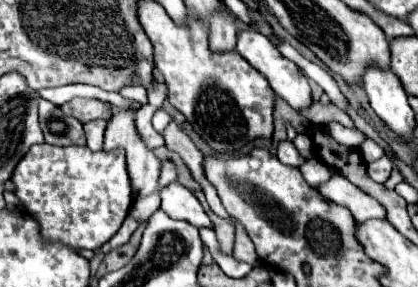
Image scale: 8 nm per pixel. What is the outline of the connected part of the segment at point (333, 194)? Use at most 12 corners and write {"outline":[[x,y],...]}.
{"outline":[[334,175],[318,187],[356,221],[386,219],[374,197]]}

